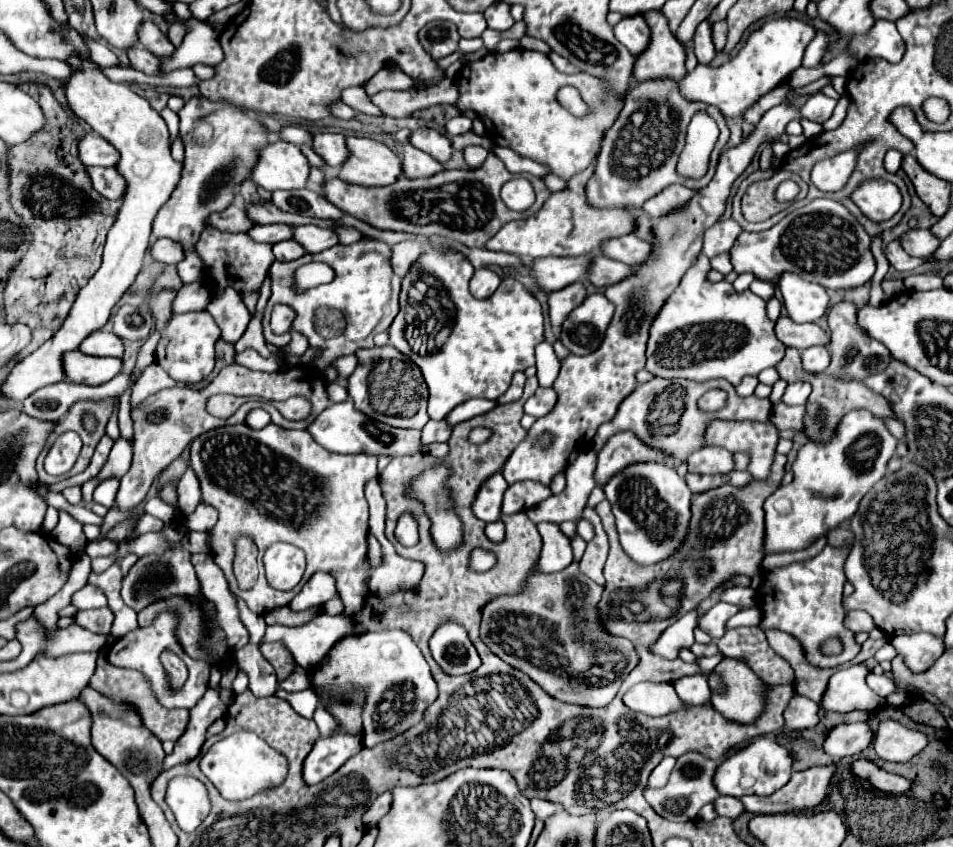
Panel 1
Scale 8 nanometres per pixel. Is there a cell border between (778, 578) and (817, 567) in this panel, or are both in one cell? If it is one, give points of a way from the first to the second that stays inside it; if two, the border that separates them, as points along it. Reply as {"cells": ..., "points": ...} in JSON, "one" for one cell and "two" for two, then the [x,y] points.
{"cells":"one","points":[[785,572],[817,577]]}

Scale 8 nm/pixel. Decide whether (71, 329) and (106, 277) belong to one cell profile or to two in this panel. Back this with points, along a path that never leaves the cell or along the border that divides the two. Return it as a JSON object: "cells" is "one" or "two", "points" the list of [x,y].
{"cells":"one","points":[[95,303]]}

